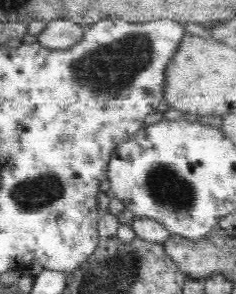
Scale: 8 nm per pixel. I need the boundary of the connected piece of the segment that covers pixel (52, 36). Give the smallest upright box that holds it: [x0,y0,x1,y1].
[37,19,85,49]

